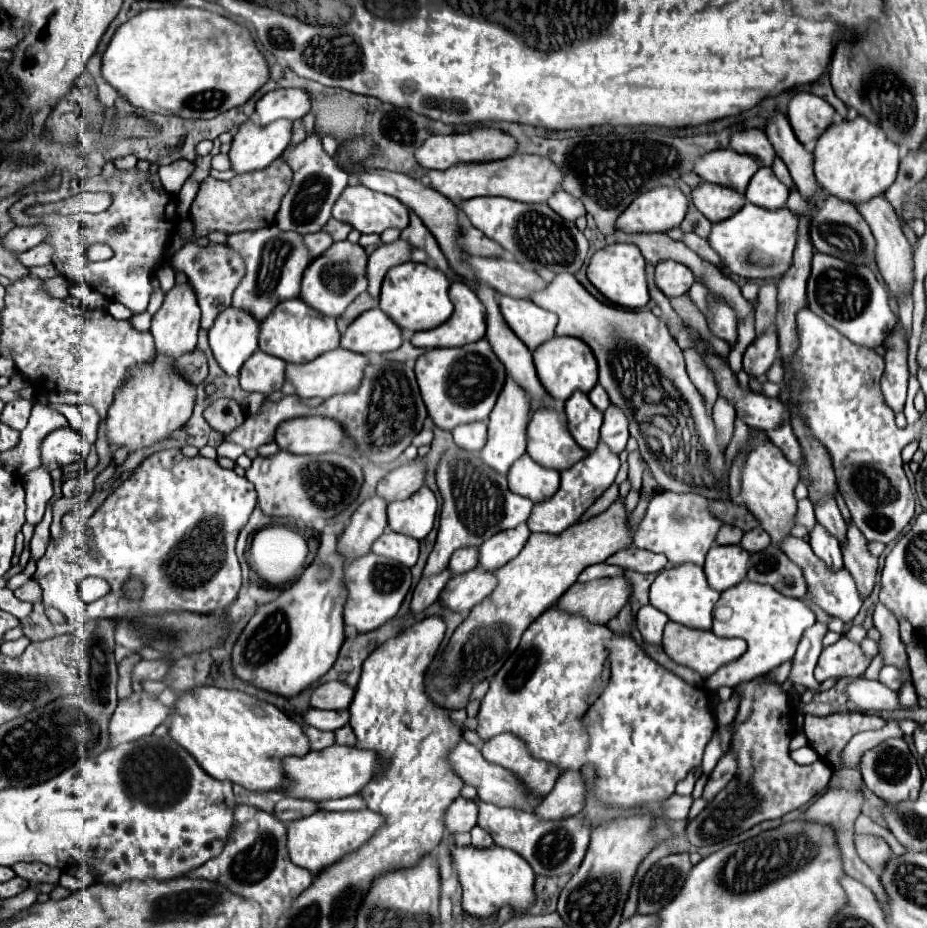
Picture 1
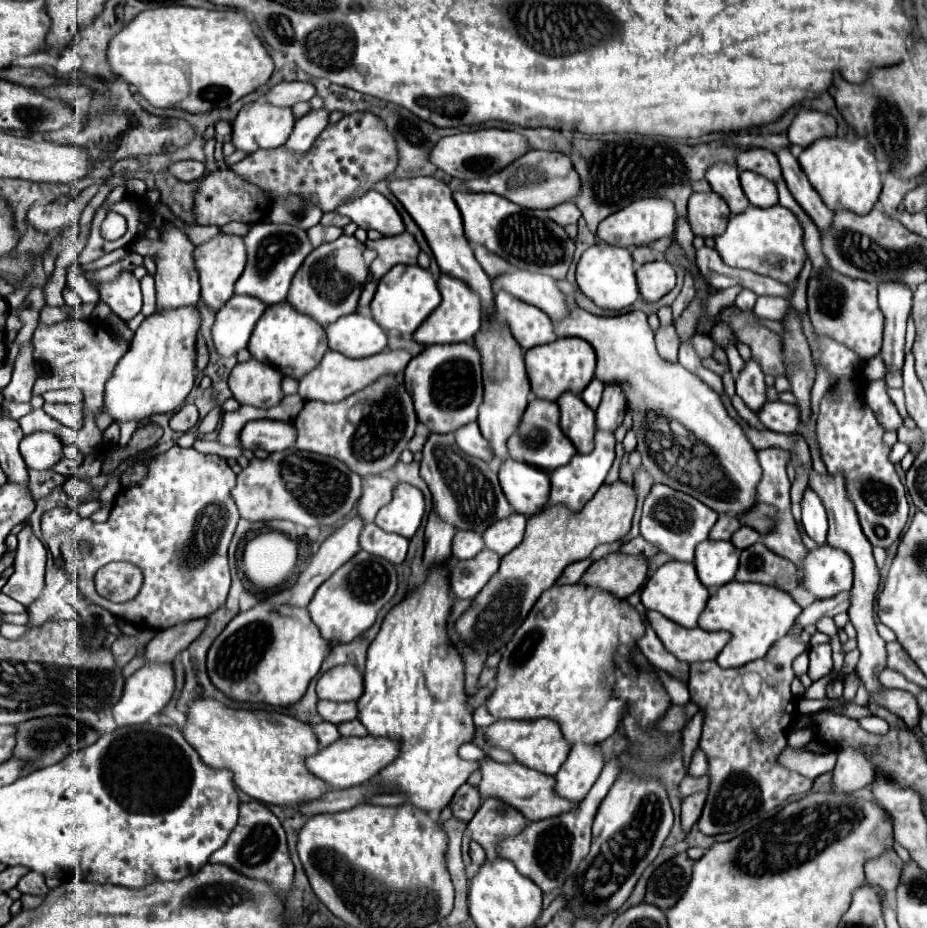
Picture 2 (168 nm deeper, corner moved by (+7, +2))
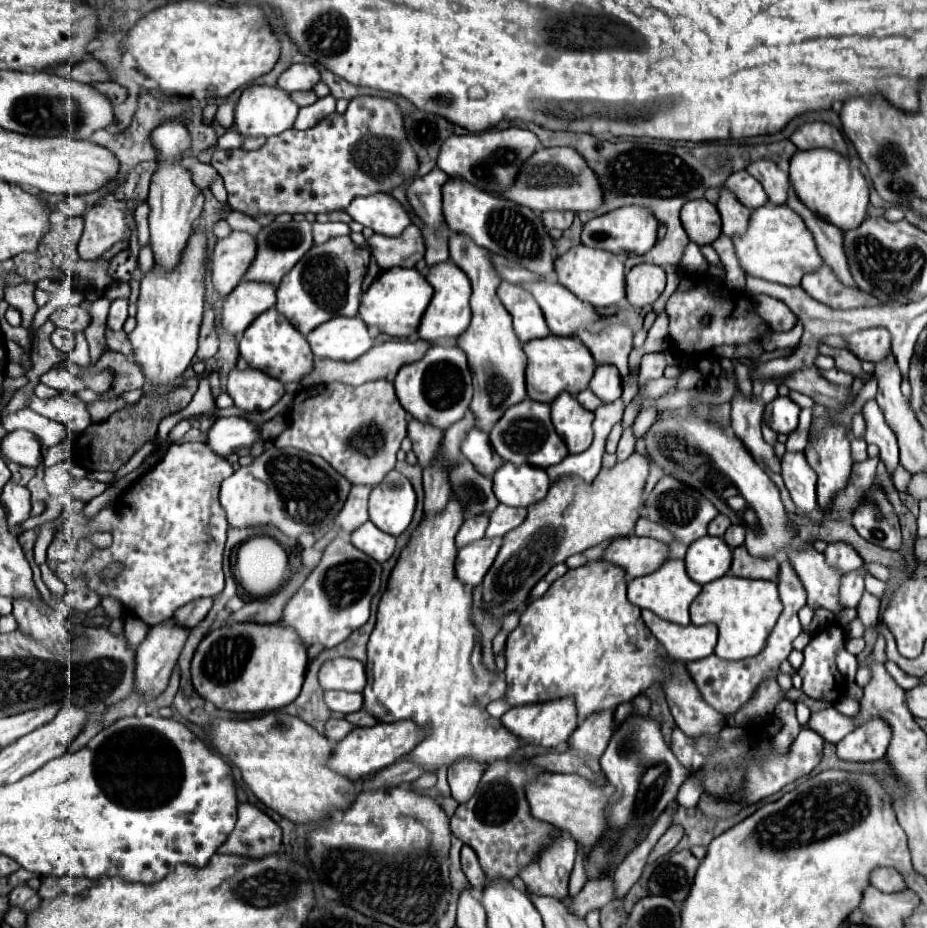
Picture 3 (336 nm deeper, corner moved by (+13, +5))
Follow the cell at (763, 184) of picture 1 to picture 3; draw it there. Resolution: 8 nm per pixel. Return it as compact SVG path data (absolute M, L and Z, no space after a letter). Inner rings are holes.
M737 171L733 173L727 181L725 181L725 187L729 191L735 193L735 197L749 209L757 209L761 205L765 205L769 199L767 199L767 193L765 189L761 187L761 183L751 177L747 171Z

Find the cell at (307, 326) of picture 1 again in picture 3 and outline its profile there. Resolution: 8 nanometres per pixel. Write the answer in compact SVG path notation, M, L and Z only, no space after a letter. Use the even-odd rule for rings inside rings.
M275 307L261 313L245 329L245 333L239 341L239 353L249 367L261 369L261 371L269 373L271 377L279 379L281 383L299 381L305 373L309 373L309 369L313 369L313 353L311 353L309 343L305 341L305 335L299 333L295 329L295 325L289 323L289 319L285 315L281 315Z

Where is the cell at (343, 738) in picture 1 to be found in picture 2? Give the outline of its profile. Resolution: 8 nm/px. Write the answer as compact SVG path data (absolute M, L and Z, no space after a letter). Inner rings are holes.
M351 720L351 722L343 722L337 726L341 736L365 736L367 730L363 728L363 724L359 720Z

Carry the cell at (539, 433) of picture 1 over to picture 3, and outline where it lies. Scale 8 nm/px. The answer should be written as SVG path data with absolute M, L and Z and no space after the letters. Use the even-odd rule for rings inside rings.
M525 399L517 405L509 407L505 411L505 415L501 417L501 421L497 421L497 425L491 429L489 437L491 437L491 445L497 451L497 455L503 461L509 461L515 465L519 465L519 453L525 455L529 465L535 465L541 469L557 465L569 455L565 441L561 441L561 437L553 429L553 423L549 417L549 405L537 403L533 399Z

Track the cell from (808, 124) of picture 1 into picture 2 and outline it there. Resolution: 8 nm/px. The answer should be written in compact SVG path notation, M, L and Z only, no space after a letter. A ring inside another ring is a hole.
M799 110L789 132L791 152L795 157L807 146L811 146L819 138L833 138L837 136L837 122L833 116L815 110Z

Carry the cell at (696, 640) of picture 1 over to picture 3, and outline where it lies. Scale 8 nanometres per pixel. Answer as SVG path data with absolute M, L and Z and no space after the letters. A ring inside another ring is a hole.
M649 609L641 611L645 625L655 635L655 639L661 643L665 653L673 661L689 663L703 657L709 657L717 643L717 625L677 625L671 621L665 621L651 613Z

